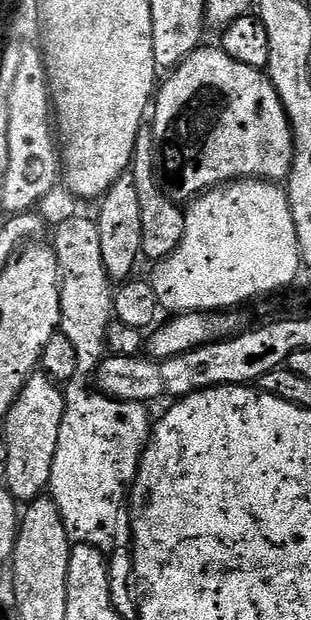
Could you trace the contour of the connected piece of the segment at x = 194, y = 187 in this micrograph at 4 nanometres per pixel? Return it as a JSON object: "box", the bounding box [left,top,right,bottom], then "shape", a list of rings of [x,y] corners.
{"box":[150,45,292,204],"shape":[[[201,45],[190,57],[184,59],[175,70],[167,75],[168,78],[159,83],[154,94],[154,109],[150,114],[150,126],[152,122],[152,134],[156,137],[156,178],[160,181],[159,189],[177,204],[187,204],[193,198],[199,198],[208,190],[216,186],[222,186],[226,182],[239,182],[241,178],[259,178],[277,184],[283,183],[292,170],[292,130],[288,124],[288,117],[282,108],[282,102],[272,82],[268,79],[264,70],[250,68],[250,64],[238,64],[219,45]]]}

